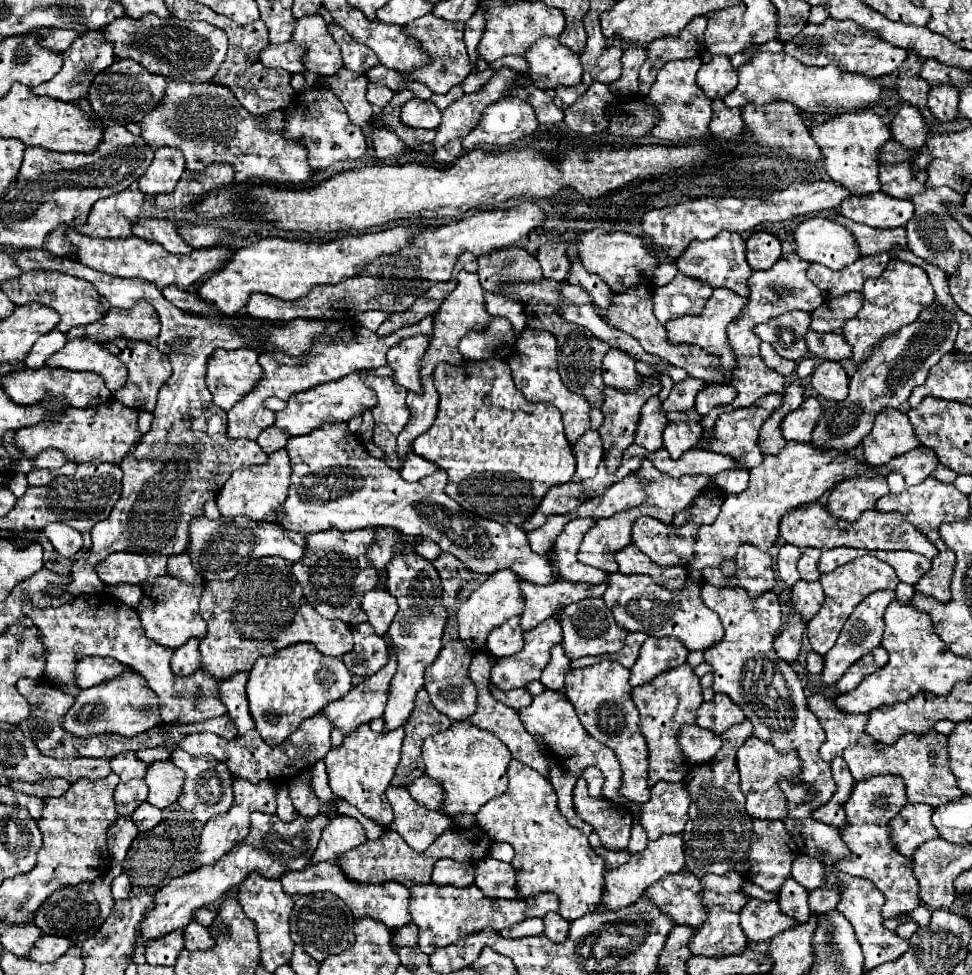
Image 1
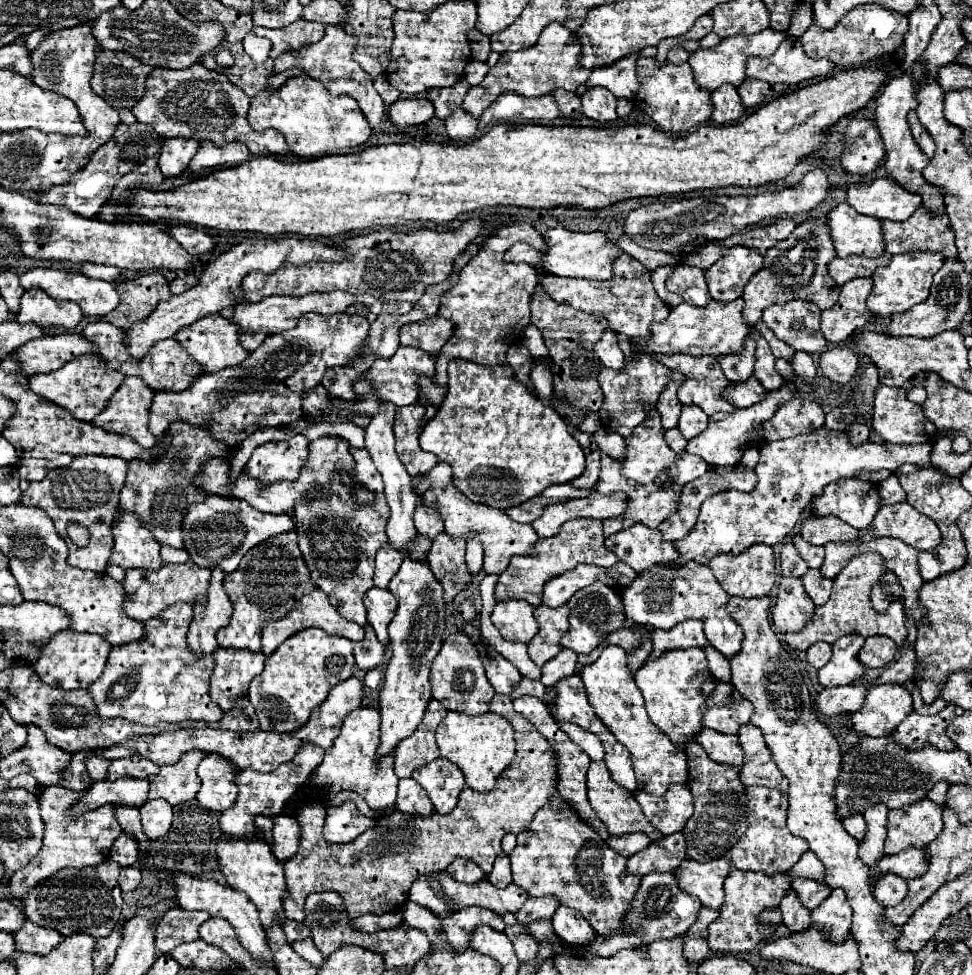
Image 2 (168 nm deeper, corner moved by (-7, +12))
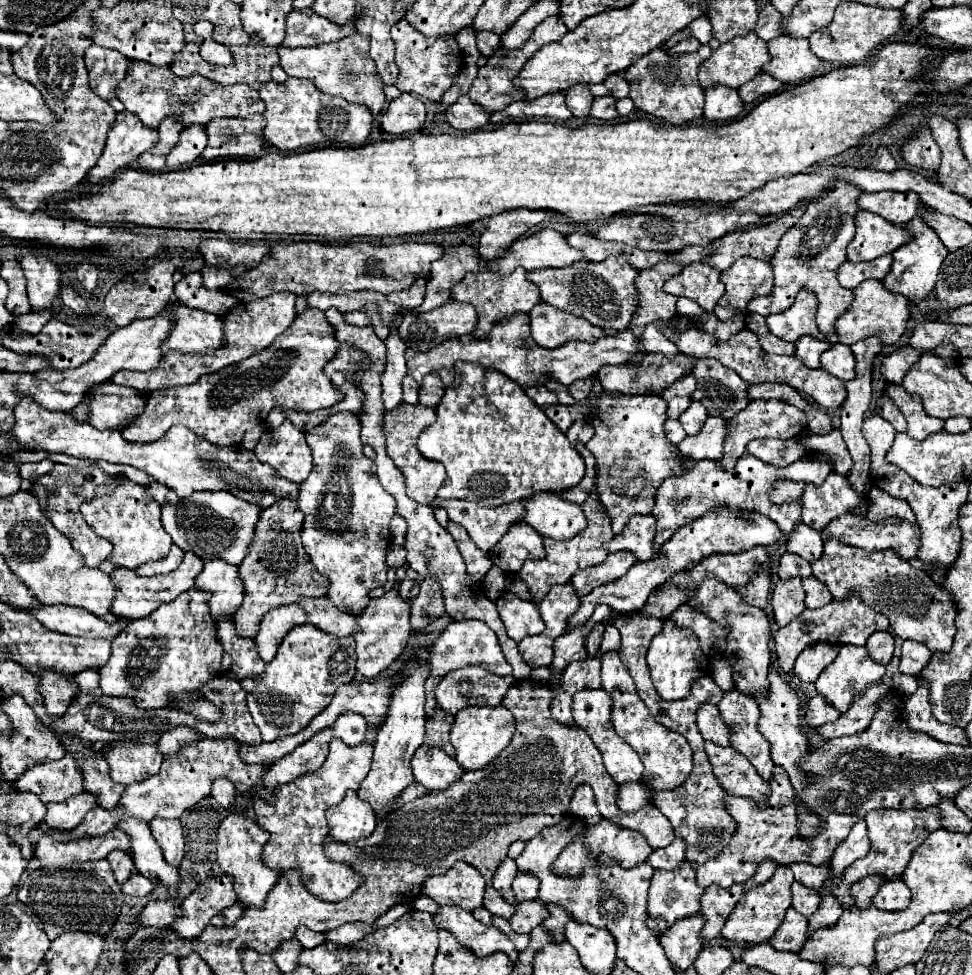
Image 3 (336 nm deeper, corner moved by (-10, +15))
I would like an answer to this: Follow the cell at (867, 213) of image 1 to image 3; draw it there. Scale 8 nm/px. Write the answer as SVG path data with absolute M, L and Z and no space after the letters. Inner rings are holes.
M880 191L880 193L862 193L858 205L864 211L876 213L894 225L906 225L918 211L920 199L916 193L896 193L896 191Z

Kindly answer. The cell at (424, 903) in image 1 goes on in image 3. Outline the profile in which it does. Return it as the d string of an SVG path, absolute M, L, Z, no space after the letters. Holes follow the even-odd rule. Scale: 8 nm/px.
M518 871L518 875L514 877L514 895L516 895L516 901L522 903L522 901L532 901L532 899L538 899L538 889L540 889L540 881L536 881L536 877L532 877L532 873L524 873L524 871Z

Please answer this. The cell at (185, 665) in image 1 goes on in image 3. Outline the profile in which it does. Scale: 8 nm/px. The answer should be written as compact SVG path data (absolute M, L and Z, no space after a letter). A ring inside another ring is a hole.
M220 559L206 561L204 571L196 577L196 587L212 593L210 611L214 619L224 613L236 613L244 599L244 585L238 567Z

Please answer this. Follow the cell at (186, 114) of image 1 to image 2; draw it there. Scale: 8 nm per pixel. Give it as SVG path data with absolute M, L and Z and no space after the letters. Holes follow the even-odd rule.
M193 64L193 68L185 70L155 68L147 80L145 96L131 108L135 118L139 122L151 124L161 138L183 136L199 142L209 140L219 146L243 142L253 156L293 156L285 144L285 136L279 136L279 132L273 132L273 128L265 132L253 130L247 122L247 110L247 94L235 84L229 84L225 74L213 72L201 64Z

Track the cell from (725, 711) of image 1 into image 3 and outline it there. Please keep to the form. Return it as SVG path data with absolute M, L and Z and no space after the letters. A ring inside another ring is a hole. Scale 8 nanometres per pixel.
M704 703L696 711L696 725L704 737L704 741L712 741L714 745L726 747L730 743L730 727L722 721L716 705Z

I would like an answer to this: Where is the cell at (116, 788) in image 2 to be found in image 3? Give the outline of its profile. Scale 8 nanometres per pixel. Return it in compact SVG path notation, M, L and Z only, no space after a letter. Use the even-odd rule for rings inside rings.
M80 793L76 797L68 797L68 801L56 803L56 805L46 805L46 815L42 825L50 827L50 829L58 829L58 831L70 831L76 825L80 825L80 821L84 819L84 815L96 807L96 797L90 793Z

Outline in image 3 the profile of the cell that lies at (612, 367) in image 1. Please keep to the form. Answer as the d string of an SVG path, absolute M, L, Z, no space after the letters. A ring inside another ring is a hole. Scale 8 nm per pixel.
M542 301L532 307L530 325L534 341L546 349L560 347L566 341L596 341L604 337L602 329L588 325L588 321L584 321L582 317L564 313Z

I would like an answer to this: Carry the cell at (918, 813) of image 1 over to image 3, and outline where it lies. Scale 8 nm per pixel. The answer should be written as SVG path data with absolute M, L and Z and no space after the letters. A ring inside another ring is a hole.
M878 809L872 811L864 817L864 821L868 823L868 833L870 833L870 841L872 841L872 849L868 853L868 857L864 859L856 859L852 865L848 865L844 869L844 875L840 877L840 881L832 887L832 895L844 905L850 907L854 905L854 897L850 893L854 881L864 879L868 875L880 875L886 881L892 879L900 879L908 859L912 855L912 851L916 847L920 847L924 843L924 839L928 837L928 833L936 831L940 827L940 809L924 809L924 811L894 811L894 809Z

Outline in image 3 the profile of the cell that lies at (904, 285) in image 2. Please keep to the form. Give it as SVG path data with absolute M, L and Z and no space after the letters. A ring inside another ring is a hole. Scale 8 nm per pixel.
M920 205L920 213L916 213L916 217L912 221L908 221L906 229L914 233L914 239L908 245L902 245L900 249L896 249L896 253L892 253L894 255L894 263L892 263L890 273L884 279L884 287L888 291L900 293L900 295L908 297L910 301L924 299L934 289L940 265L942 265L942 261L948 255L948 251L944 249L942 241L936 237L936 231L924 221L924 211L928 211L928 207Z

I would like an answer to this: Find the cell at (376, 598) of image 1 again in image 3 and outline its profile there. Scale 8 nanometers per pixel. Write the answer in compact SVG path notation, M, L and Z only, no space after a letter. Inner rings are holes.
M386 591L378 599L370 599L368 607L360 617L356 617L358 631L354 633L356 639L356 669L364 677L376 677L380 675L390 663L394 663L402 651L406 649L406 641L410 637L410 607L408 601L404 601L398 591Z

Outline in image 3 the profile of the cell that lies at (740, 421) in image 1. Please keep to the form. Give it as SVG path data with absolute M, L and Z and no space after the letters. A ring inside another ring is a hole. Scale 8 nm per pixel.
M708 417L700 433L680 441L676 449L682 453L682 457L688 457L692 461L700 459L718 461L722 457L724 437L726 437L726 421L720 417Z

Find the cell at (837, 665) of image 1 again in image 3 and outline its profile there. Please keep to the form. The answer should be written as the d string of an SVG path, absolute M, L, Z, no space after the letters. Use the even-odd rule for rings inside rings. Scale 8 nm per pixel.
M842 645L840 653L836 657L834 663L830 663L818 677L816 681L816 691L820 697L824 697L824 701L828 701L838 713L844 713L850 703L872 683L880 681L882 675L886 673L884 665L878 665L876 661L870 659L866 647L856 647L856 645Z

